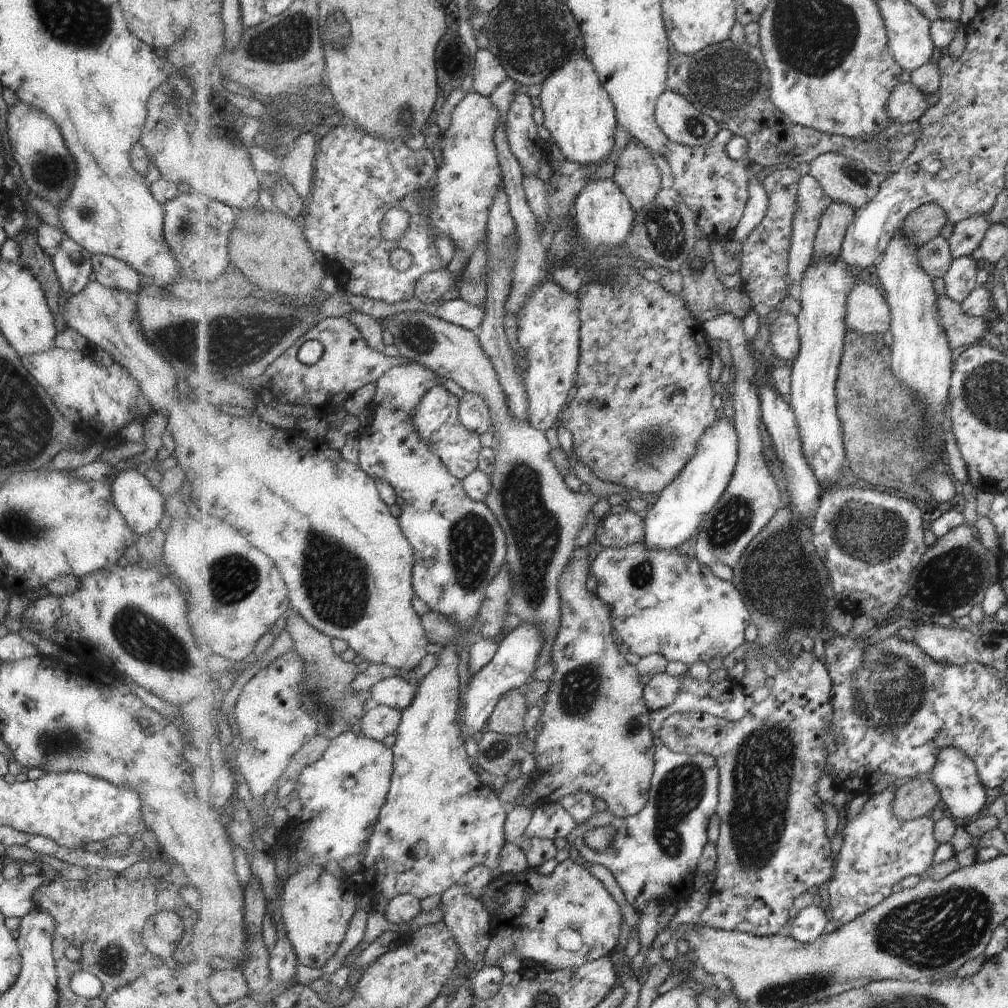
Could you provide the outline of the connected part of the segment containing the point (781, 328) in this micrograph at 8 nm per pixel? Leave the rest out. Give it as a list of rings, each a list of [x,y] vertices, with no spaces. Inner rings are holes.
[[[785,310],[779,311],[779,317],[769,326],[769,342],[778,361],[792,365],[799,357],[801,336],[798,316]]]

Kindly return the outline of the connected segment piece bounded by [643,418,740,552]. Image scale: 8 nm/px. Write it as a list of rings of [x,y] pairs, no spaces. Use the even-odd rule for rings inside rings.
[[[721,418],[715,426],[705,430],[705,436],[699,440],[697,454],[683,468],[683,474],[675,478],[675,482],[658,494],[658,500],[644,514],[645,548],[651,550],[673,550],[677,552],[683,542],[692,544],[701,530],[701,524],[711,514],[711,510],[719,504],[723,494],[732,482],[738,460],[740,458],[738,434],[733,418]]]

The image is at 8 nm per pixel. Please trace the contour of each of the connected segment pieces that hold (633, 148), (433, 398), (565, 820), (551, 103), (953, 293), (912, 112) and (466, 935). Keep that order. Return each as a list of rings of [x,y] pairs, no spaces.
[[[629,144],[616,163],[617,186],[625,192],[634,214],[645,210],[657,200],[661,192],[661,172],[643,145]]]
[[[433,386],[421,404],[417,406],[413,414],[413,424],[417,428],[419,438],[427,441],[427,444],[435,450],[435,454],[444,462],[445,468],[459,480],[463,481],[469,477],[469,474],[479,469],[481,455],[481,440],[479,434],[469,430],[461,424],[460,416],[460,399],[454,396],[445,388],[445,386]]]
[[[546,803],[535,811],[524,837],[527,840],[535,837],[551,841],[567,839],[578,826],[579,822],[560,803]]]
[[[573,52],[567,64],[545,80],[539,96],[544,111],[543,126],[549,131],[550,140],[563,152],[565,160],[583,166],[605,164],[609,160],[615,150],[616,106],[585,53]]]
[[[976,255],[974,258],[965,256],[954,260],[951,269],[944,277],[944,287],[946,297],[953,302],[962,304],[973,290],[976,290],[977,272],[979,272],[979,264],[977,264]]]
[[[911,81],[893,90],[887,106],[890,122],[897,124],[919,121],[929,109],[927,96]]]
[[[456,885],[447,890],[441,896],[441,906],[445,912],[443,921],[457,938],[457,943],[461,946],[461,951],[473,962],[485,957],[491,944],[491,914],[481,900],[475,900],[471,894],[465,892],[465,888]]]

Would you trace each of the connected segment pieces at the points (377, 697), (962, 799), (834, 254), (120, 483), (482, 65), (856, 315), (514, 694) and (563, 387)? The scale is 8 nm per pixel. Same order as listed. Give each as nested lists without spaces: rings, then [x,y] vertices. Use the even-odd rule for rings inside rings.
[[[390,677],[377,682],[369,693],[372,704],[385,705],[405,711],[413,703],[418,686],[403,677]]]
[[[945,748],[940,751],[939,760],[930,776],[933,784],[940,790],[941,800],[947,814],[958,823],[967,824],[969,818],[981,814],[987,807],[987,790],[979,778],[978,770],[971,758],[959,748]]]
[[[833,201],[830,204],[823,216],[821,216],[821,220],[819,220],[819,230],[817,230],[815,238],[812,262],[819,262],[819,260],[825,260],[825,258],[834,261],[838,260],[845,236],[847,235],[847,230],[855,219],[855,212],[855,208],[851,208],[851,206],[845,204],[845,202]]]
[[[135,467],[118,472],[110,488],[113,505],[135,536],[149,533],[165,516],[165,498]]]
[[[479,48],[475,53],[476,72],[474,73],[474,81],[472,92],[481,94],[482,96],[493,95],[493,92],[505,83],[507,80],[507,72],[505,66],[501,64],[501,60],[491,54],[488,48]]]
[[[855,284],[847,296],[847,326],[859,334],[885,334],[890,331],[891,308],[888,300],[871,284]]]
[[[522,689],[509,690],[501,696],[496,710],[488,721],[490,731],[507,736],[517,736],[525,728],[527,700]]]
[[[548,278],[531,292],[516,318],[518,346],[525,354],[521,368],[529,398],[529,422],[538,430],[549,430],[561,419],[561,413],[569,403],[571,388],[578,386],[581,360],[579,294],[565,290],[559,282]]]

